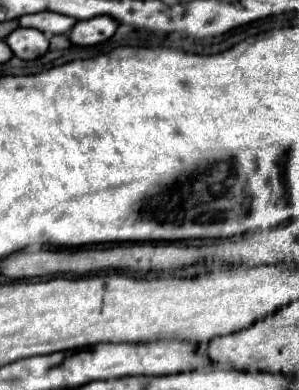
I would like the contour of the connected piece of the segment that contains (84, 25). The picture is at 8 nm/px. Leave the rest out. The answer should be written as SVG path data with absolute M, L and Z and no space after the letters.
M94 17L88 21L78 21L74 25L74 31L70 31L70 41L74 45L98 45L104 43L112 37L112 33L116 31L116 21L110 17Z

